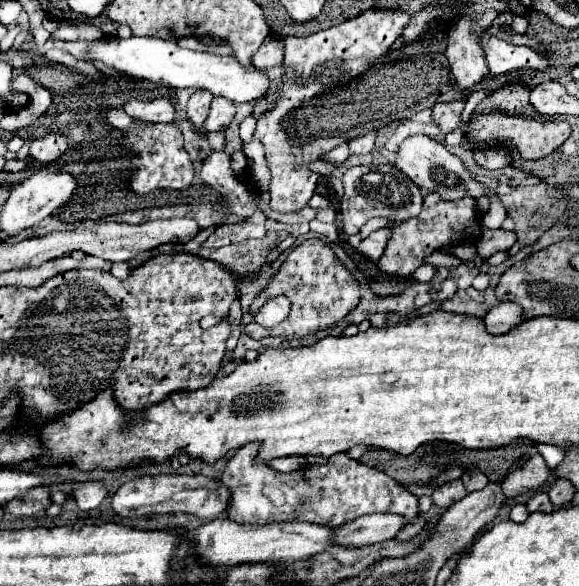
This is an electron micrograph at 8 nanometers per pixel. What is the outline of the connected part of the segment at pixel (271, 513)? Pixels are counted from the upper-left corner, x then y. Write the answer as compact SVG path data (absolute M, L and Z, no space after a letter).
M246 444L228 462L222 482L232 490L232 502L226 510L228 518L238 524L270 524L286 520L306 520L316 524L340 526L358 516L374 512L392 512L412 522L418 516L418 498L404 486L390 480L390 476L358 464L348 454L332 456L324 466L304 466L298 472L274 472L266 464L254 460L258 444Z

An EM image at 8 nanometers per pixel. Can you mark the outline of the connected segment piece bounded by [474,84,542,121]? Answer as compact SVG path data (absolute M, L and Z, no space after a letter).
M508 84L494 94L486 96L478 106L480 112L474 114L490 114L494 110L502 110L510 116L524 116L529 119L542 121L542 115L528 102L530 90L522 84Z

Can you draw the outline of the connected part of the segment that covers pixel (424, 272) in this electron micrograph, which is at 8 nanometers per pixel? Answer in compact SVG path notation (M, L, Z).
M420 266L408 276L408 280L412 280L412 282L432 282L434 274L436 274L434 266Z

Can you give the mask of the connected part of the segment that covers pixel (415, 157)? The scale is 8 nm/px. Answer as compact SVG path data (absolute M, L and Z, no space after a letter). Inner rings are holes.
M416 134L416 136L408 136L400 146L398 146L398 154L396 154L396 164L394 164L400 172L404 172L416 186L426 188L430 192L438 192L444 200L460 200L460 196L472 196L472 198L480 198L480 196L488 196L484 186L480 182L474 182L470 178L470 172L464 168L464 164L450 154L440 142L424 136L424 134Z

